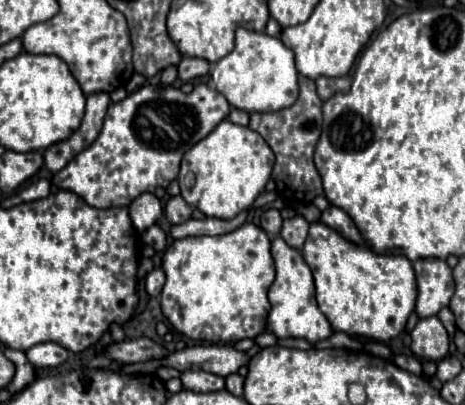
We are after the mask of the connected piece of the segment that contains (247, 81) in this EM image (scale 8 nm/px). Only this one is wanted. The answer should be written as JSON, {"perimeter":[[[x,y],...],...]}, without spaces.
{"perimeter":[[[237,29],[233,51],[211,65],[211,83],[215,89],[225,95],[229,105],[247,113],[267,113],[291,107],[299,95],[297,77],[293,51],[289,51],[281,39],[247,29]]]}

